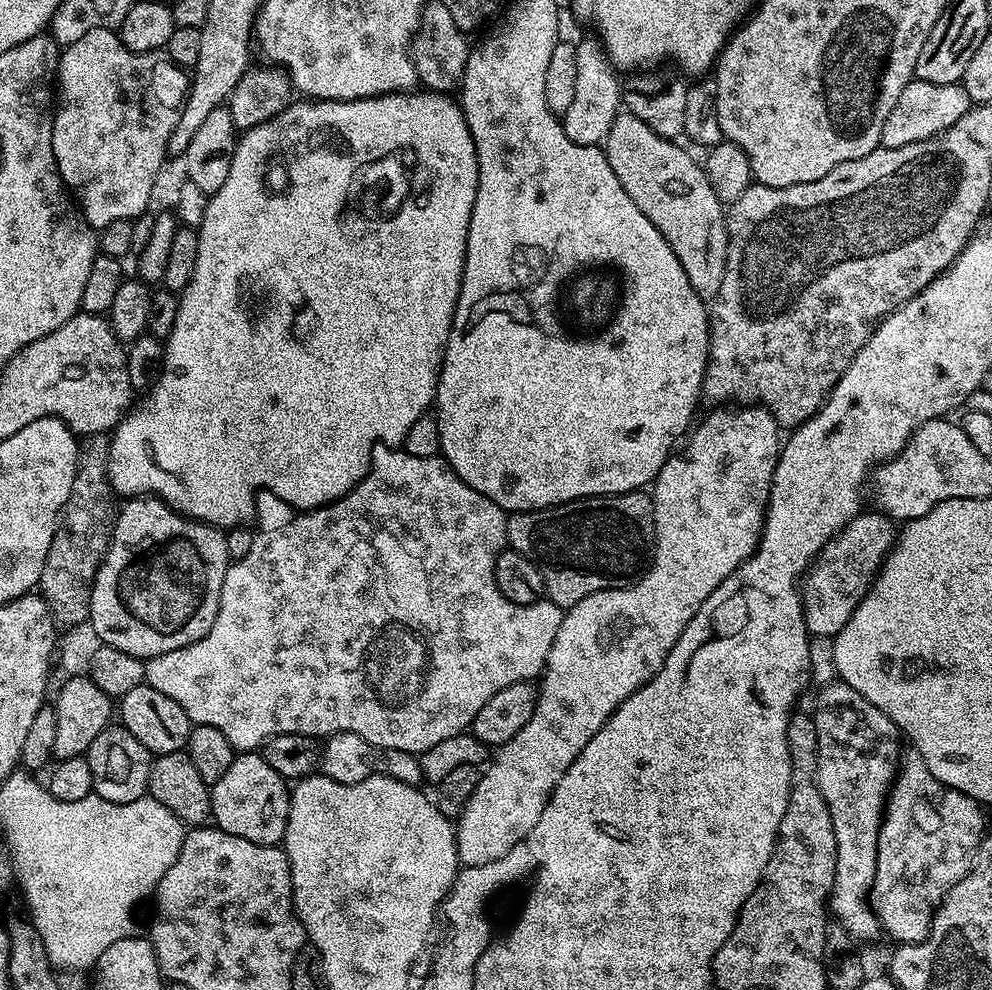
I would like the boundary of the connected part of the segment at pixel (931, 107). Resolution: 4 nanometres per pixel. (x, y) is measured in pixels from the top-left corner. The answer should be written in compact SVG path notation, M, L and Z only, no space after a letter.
M914 78L906 90L902 90L898 102L894 102L894 110L890 110L890 115L886 117L880 143L885 148L897 148L929 140L954 126L954 122L958 122L958 118L962 118L962 114L966 114L971 107L973 102L966 94L963 83L935 84Z

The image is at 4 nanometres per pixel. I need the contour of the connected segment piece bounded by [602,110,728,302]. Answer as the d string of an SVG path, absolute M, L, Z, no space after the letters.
M627 110L616 115L607 138L602 142L604 153L610 162L610 170L614 170L618 182L622 182L622 190L626 190L626 194L630 194L631 200L634 201L634 206L638 206L638 210L642 210L642 214L646 214L646 218L654 222L658 234L662 234L662 238L670 242L670 250L674 250L678 262L682 262L682 270L686 270L690 286L694 286L694 290L704 301L711 302L718 294L718 286L722 286L722 274L726 270L728 253L726 208L714 194L714 188L706 178L701 161L695 160L686 149L679 148L680 146L675 140L667 140L654 134L654 130L650 130L650 126L642 122L642 118L634 118L634 114L630 114Z

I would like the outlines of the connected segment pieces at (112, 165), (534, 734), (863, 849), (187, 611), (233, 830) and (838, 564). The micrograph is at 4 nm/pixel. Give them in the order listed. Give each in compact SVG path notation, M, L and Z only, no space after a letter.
M99 28L89 30L78 42L67 45L60 54L60 66L58 69L58 107L52 118L52 145L54 146L54 158L64 179L64 187L69 189L78 205L80 212L86 218L86 222L93 230L99 230L110 226L110 222L119 220L135 220L143 212L149 211L148 203L152 200L152 191L156 188L156 175L164 164L164 156L169 155L168 143L174 128L179 124L180 111L184 108L184 101L188 98L188 86L190 80L185 69L171 63L167 55L155 52L132 52L121 42L119 35L113 29Z
M740 406L735 410L737 412L712 410L716 412L710 413L701 424L699 421L695 425L694 431L687 437L687 440L689 439L688 445L684 449L681 447L679 451L669 456L667 462L662 466L662 470L656 475L656 479L652 481L650 495L652 498L652 521L656 524L656 546L648 571L636 583L629 584L627 588L607 588L605 592L595 592L582 598L582 602L578 602L573 608L567 609L562 618L562 626L558 626L558 634L554 634L554 646L550 646L548 661L545 662L544 671L538 680L536 709L530 722L526 722L526 726L522 726L522 730L518 730L518 734L514 734L514 738L510 738L510 742L499 745L495 749L490 763L480 773L480 781L474 794L470 794L466 806L460 811L460 815L455 821L456 845L461 865L486 866L486 862L494 862L494 858L502 858L502 854L510 854L510 850L514 850L514 846L518 846L518 842L522 842L522 838L526 838L526 834L530 834L530 830L534 830L534 826L538 826L538 822L542 818L542 810L546 810L554 786L558 786L558 778L562 778L565 770L579 758L586 742L590 742L590 738L594 738L594 734L598 734L598 730L602 730L602 726L612 717L619 704L626 702L626 698L630 694L637 692L642 685L650 682L650 678L654 678L654 674L658 674L658 670L662 670L670 650L674 650L674 642L678 642L678 638L682 634L682 630L686 630L690 618L694 618L694 614L698 614L702 602L706 602L706 598L710 598L710 594L714 594L714 590L718 590L718 586L722 586L724 579L742 561L749 560L756 549L760 547L760 532L764 528L764 511L768 509L772 475L776 469L776 463L780 461L782 436L779 434L781 435L782 429L765 408Z
M825 684L817 692L820 693L814 711L818 730L816 785L832 815L836 843L830 912L839 927L852 935L853 941L872 940L882 932L871 898L874 870L878 866L878 834L888 793L900 770L902 733L878 706L870 706L848 684Z
M137 496L128 498L119 505L115 513L115 524L113 526L112 540L109 542L108 552L97 570L96 581L93 584L92 597L89 602L89 614L87 623L94 628L94 633L100 640L101 645L122 650L131 656L147 658L149 656L161 656L170 650L178 650L198 642L214 626L214 618L218 614L218 602L222 590L222 578L226 578L226 570L230 563L228 555L228 537L221 529L212 524L203 524L200 520L192 520L189 516L183 516L168 507L163 500L157 500L155 496Z
M259 751L236 754L226 769L226 774L211 785L211 819L215 827L226 830L238 838L246 838L259 844L279 845L286 834L288 825L289 785L266 762Z
M879 510L868 511L861 511L859 516L854 517L844 527L843 532L837 532L832 537L832 541L821 550L820 555L816 557L814 563L803 577L804 621L808 627L809 637L831 636L834 638L842 630L842 626L846 626L846 622L850 622L854 610L860 605L865 594L872 589L872 583L876 581L880 567L884 565L885 558L891 552L893 544L896 543L898 528L893 519Z

